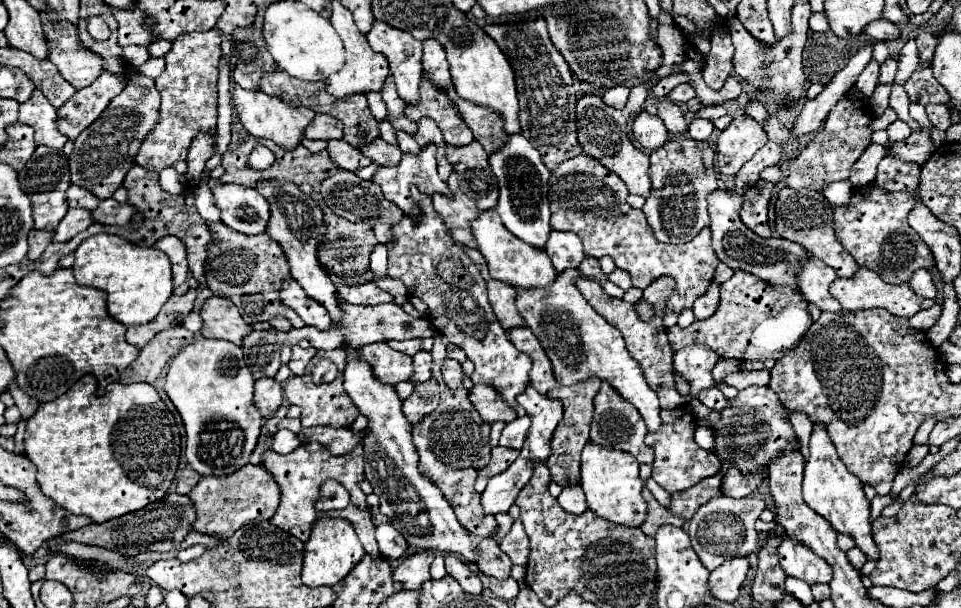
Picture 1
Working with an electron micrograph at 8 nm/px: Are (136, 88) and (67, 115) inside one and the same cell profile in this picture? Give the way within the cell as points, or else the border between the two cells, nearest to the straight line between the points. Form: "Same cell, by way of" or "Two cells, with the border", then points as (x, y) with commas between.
Two cells, with the border (74, 141), (85, 129), (88, 129), (88, 126), (91, 126), (100, 117), (100, 114), (112, 103), (112, 100), (124, 91), (126, 82)

